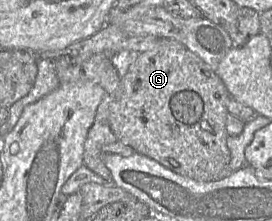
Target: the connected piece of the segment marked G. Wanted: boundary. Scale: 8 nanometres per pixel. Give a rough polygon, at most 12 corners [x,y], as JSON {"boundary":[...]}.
{"boundary":[[182,43],[134,55],[117,140],[180,175],[227,174],[229,92]]}

